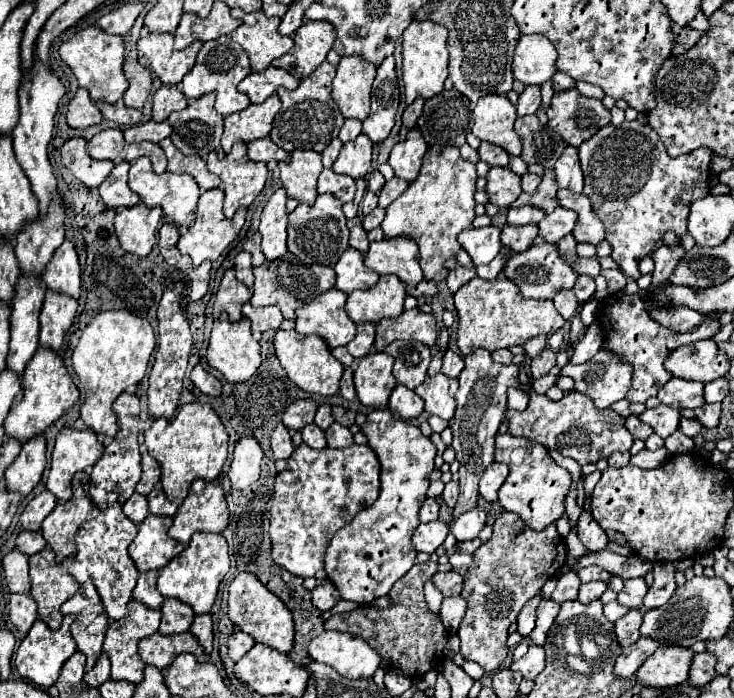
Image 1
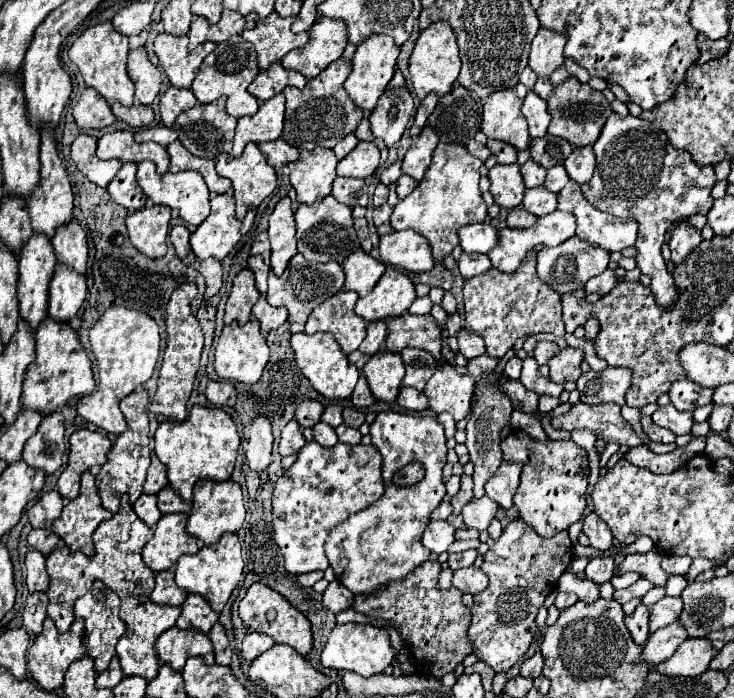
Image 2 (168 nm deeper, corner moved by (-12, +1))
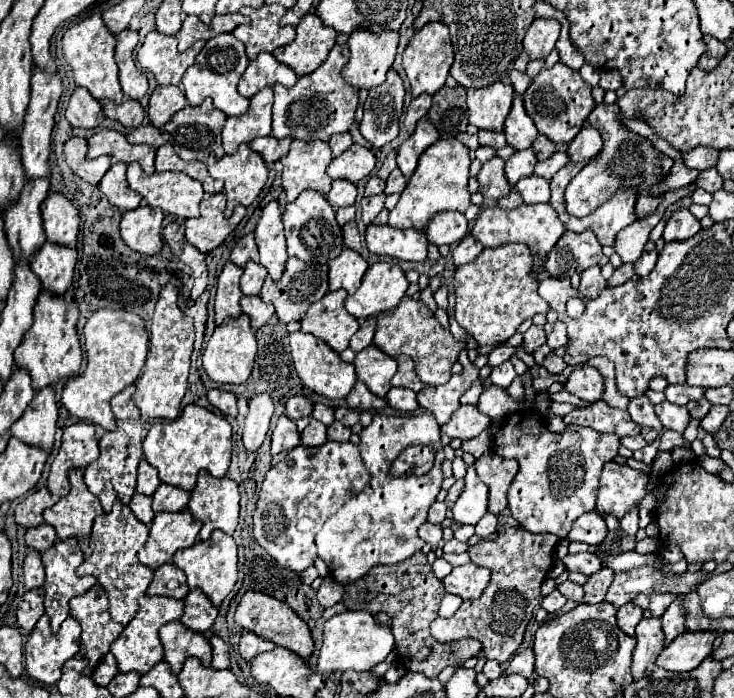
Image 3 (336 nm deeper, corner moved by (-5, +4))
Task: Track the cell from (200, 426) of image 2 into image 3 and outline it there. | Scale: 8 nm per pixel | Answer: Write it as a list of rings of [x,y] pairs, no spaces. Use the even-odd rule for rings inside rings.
[[[189,404],[179,418],[151,426],[143,440],[143,454],[145,460],[157,468],[161,482],[193,490],[199,470],[209,470],[217,478],[227,474],[231,460],[231,424],[207,408]]]

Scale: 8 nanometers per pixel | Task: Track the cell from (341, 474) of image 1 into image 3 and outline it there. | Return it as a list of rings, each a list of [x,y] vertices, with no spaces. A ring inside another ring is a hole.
[[[325,442],[319,448],[297,446],[279,464],[275,464],[259,490],[253,514],[253,536],[279,566],[303,572],[317,558],[315,534],[323,522],[337,512],[349,498],[359,494],[369,482],[369,472],[361,462],[357,444]]]

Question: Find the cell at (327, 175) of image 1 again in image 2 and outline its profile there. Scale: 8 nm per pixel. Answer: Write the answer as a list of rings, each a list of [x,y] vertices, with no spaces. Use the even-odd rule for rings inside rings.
[[[336,177],[332,195],[348,207],[356,207],[356,205],[366,207],[368,205],[368,183],[364,179],[354,179],[354,177]]]

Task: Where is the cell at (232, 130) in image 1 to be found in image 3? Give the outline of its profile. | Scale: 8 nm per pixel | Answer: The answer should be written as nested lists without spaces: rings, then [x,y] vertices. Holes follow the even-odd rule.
[[[271,87],[259,90],[249,100],[249,110],[245,116],[227,118],[223,126],[223,148],[225,154],[235,154],[241,142],[251,142],[257,136],[269,136],[272,129],[273,90]]]

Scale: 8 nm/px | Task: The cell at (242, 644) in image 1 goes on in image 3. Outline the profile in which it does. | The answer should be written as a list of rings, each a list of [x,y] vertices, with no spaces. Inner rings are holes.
[[[245,632],[245,634],[241,636],[241,642],[239,642],[239,654],[241,654],[241,658],[247,660],[247,662],[253,660],[257,654],[269,652],[269,650],[273,650],[273,648],[275,648],[273,642],[263,640],[261,636],[257,636],[257,634],[253,634],[253,632]]]

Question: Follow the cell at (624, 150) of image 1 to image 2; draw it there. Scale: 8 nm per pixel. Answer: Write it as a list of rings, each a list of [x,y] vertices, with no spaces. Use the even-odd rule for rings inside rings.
[[[612,113],[592,147],[596,153],[596,169],[592,179],[582,185],[582,193],[592,205],[596,205],[596,209],[620,219],[634,219],[638,223],[638,239],[634,243],[638,249],[638,269],[652,277],[650,289],[656,303],[670,311],[674,309],[680,291],[674,285],[672,273],[664,269],[666,265],[660,255],[660,247],[672,223],[698,213],[706,215],[710,211],[714,203],[710,191],[716,183],[714,165],[696,165],[690,153],[676,151],[670,145],[664,131],[654,127],[650,121],[632,115],[622,119]]]

